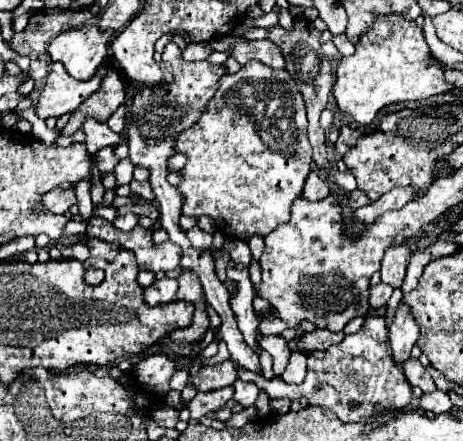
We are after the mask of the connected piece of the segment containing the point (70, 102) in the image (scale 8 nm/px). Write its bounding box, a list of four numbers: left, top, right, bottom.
[37,63,101,119]

